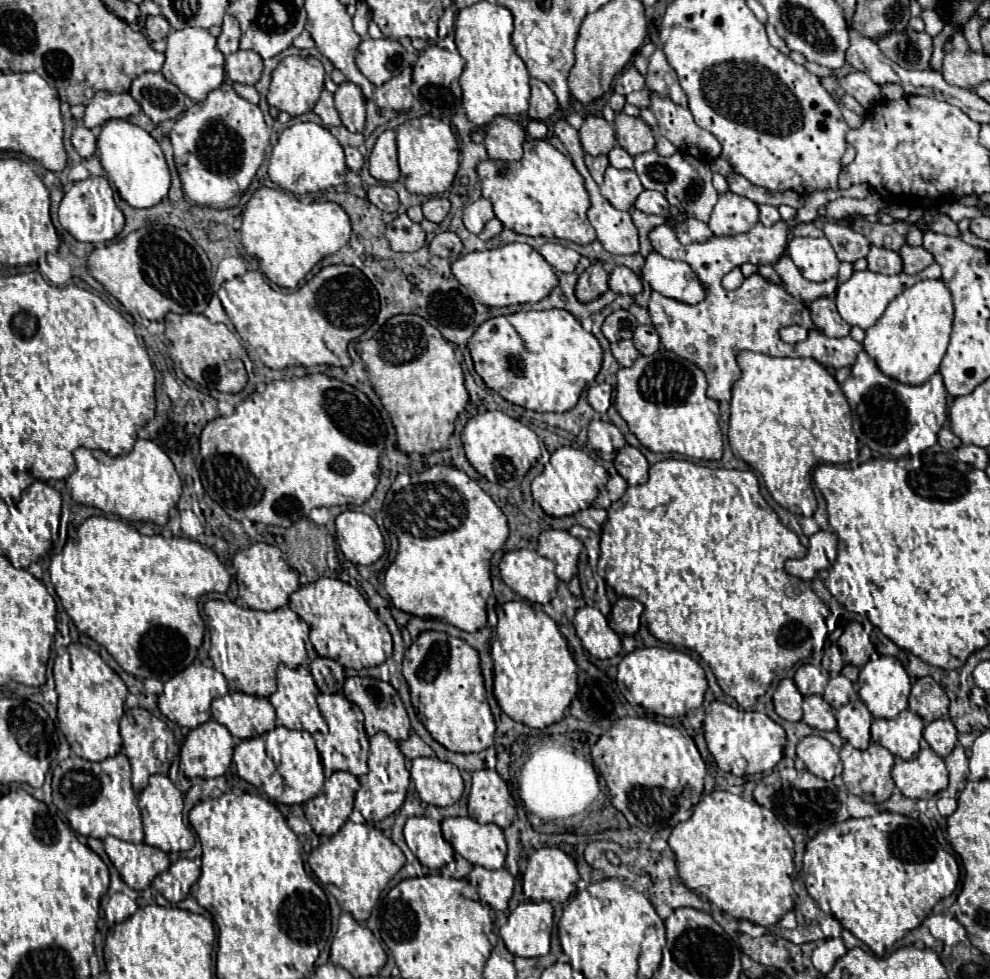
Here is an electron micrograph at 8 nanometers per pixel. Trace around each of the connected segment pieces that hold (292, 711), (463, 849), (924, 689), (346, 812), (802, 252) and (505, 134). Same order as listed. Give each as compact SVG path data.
M279 665L277 669L277 691L269 697L271 705L277 711L277 725L283 725L287 729L303 729L309 733L325 733L327 731L327 723L317 707L317 697L319 689L311 677L309 671L305 669L289 669L287 665Z
M447 817L443 821L443 839L469 863L485 869L501 869L505 863L503 829L489 823L481 825L469 817Z
M921 677L913 683L909 709L925 723L941 719L949 711L949 697L933 677Z
M339 771L325 781L319 797L305 803L305 817L317 835L335 835L353 811L353 797L359 789L355 775Z
M793 237L787 247L789 257L809 281L829 281L837 275L839 259L825 237Z
M495 117L493 123L487 127L485 147L491 159L501 161L519 161L523 157L523 141L525 129L507 117Z

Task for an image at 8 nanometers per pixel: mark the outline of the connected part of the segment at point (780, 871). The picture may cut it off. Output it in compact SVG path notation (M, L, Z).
M729 791L705 795L695 805L693 815L675 825L669 847L675 853L683 885L699 891L709 903L735 919L771 927L794 907L793 879L787 869L795 867L793 839L777 817L755 801L745 801Z

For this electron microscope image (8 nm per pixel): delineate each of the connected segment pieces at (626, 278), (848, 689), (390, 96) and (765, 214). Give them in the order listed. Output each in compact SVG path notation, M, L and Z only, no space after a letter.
M615 267L609 275L609 289L619 295L637 295L643 291L641 277L633 273L629 267Z
M837 675L837 677L829 679L829 685L827 685L825 693L823 693L823 699L833 709L839 709L839 707L843 707L849 701L851 695L853 695L853 683L847 677Z
M405 69L397 77L389 79L381 87L375 89L375 105L389 111L407 111L413 107L413 95L409 91L411 85L411 69Z
M759 205L759 221L763 223L763 225L773 225L775 221L779 221L781 217L779 217L779 211L777 211L777 207L773 207L773 205Z

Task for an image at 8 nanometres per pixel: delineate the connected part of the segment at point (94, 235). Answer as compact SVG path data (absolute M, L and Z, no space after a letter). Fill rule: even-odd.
M89 177L85 181L77 181L65 193L59 205L59 223L65 231L69 231L77 241L99 243L115 239L123 231L125 217L121 209L113 201L113 189L105 177Z

